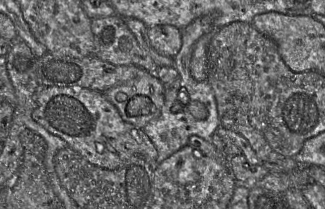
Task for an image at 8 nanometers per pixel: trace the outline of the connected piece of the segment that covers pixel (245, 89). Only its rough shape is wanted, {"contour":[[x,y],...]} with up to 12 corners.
{"contour":[[248,23],[215,31],[207,82],[220,124],[244,137],[270,173],[297,162],[276,153],[249,122]]}

